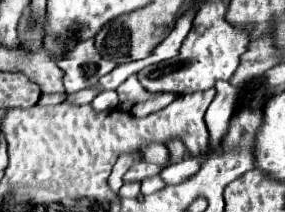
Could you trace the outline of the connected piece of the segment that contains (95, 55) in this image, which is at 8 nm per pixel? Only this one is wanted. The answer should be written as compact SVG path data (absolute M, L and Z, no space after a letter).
M95 38L77 42L63 54L63 60L59 60L57 64L61 70L65 70L63 84L67 94L95 86L101 76L117 66L115 60L105 60L101 56L101 52L95 48Z

